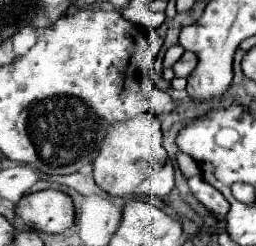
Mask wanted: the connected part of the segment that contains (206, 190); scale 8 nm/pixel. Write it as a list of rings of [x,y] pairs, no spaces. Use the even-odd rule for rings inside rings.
[[[201,176],[189,179],[191,193],[208,210],[226,216],[230,205],[223,195],[214,187],[209,185]]]

